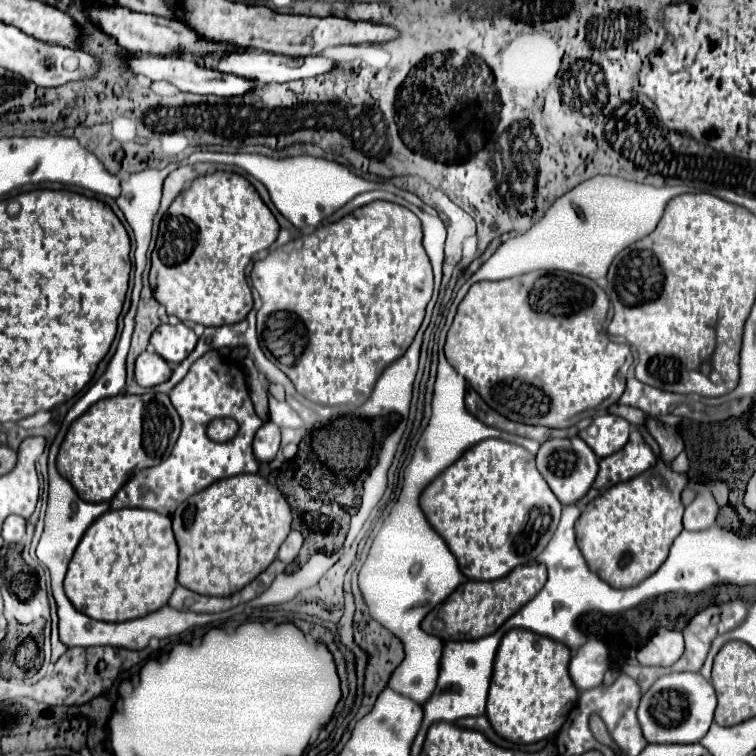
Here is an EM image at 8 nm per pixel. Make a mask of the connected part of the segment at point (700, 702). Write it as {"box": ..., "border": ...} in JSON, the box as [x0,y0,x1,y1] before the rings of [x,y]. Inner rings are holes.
{"box":[638,673,714,743],"border":[[[668,673],[642,695],[638,723],[648,743],[698,743],[712,725],[714,709],[714,687],[700,673]]]}

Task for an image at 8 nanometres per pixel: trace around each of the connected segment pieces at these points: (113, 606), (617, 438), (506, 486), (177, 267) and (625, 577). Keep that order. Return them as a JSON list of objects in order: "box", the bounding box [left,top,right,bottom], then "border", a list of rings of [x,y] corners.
[{"box":[64,509,178,621],"border":[[[146,509],[100,515],[84,533],[68,565],[64,591],[70,603],[98,621],[130,621],[164,607],[176,587],[178,547],[170,517]]]},{"box":[578,413,630,459],"border":[[[606,413],[594,417],[589,427],[578,433],[578,437],[584,439],[588,447],[602,459],[620,451],[628,441],[628,433],[630,423],[626,419]]]},{"box":[420,439,562,581],"border":[[[486,439],[464,451],[458,461],[444,469],[422,491],[420,507],[428,523],[446,541],[460,571],[474,581],[494,581],[508,575],[518,565],[532,563],[554,535],[562,511],[560,501],[538,473],[534,455],[502,439]]]},{"box":[152,171,278,327],"border":[[[216,171],[196,177],[192,185],[172,201],[168,213],[160,221],[156,247],[152,251],[152,271],[156,271],[154,299],[166,307],[168,315],[176,315],[180,321],[192,321],[206,327],[242,321],[252,309],[252,293],[244,279],[246,265],[252,261],[252,255],[268,249],[276,241],[278,231],[278,221],[242,175]]]},{"box":[576,461,686,589],"border":[[[658,461],[642,475],[612,485],[590,501],[576,521],[576,543],[590,571],[616,589],[638,585],[650,577],[664,563],[672,541],[682,531],[680,493],[686,485],[686,473],[676,473]]]}]

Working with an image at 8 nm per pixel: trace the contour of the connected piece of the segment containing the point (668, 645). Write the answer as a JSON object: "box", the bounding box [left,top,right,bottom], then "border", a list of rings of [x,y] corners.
{"box":[636,631,684,667],"border":[[[660,631],[638,651],[636,657],[640,665],[670,667],[680,659],[682,651],[684,651],[684,639],[680,631]]]}

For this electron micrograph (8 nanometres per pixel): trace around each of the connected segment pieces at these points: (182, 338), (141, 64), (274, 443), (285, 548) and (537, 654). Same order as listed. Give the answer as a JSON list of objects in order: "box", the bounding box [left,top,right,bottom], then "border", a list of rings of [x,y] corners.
[{"box":[150,323,198,363],"border":[[[184,323],[178,325],[160,325],[150,339],[154,351],[164,357],[168,363],[184,361],[196,347],[198,335]]]},{"box":[128,55,256,97],"border":[[[134,55],[132,59],[128,59],[130,69],[136,75],[148,77],[152,81],[170,81],[172,85],[176,85],[180,91],[188,91],[188,93],[198,93],[198,95],[222,95],[222,97],[236,97],[236,95],[246,95],[248,91],[256,89],[256,81],[254,79],[244,79],[232,73],[222,73],[216,69],[204,69],[200,67],[196,61],[188,59],[188,57],[152,57],[152,55]]]},{"box":[254,421,282,463],"border":[[[266,421],[254,437],[254,455],[256,455],[256,459],[264,461],[264,463],[272,461],[276,457],[278,449],[280,449],[280,439],[282,439],[280,427],[272,421]]]},{"box":[278,529,304,563],"border":[[[292,529],[290,535],[286,537],[286,541],[282,543],[280,551],[278,551],[278,559],[284,561],[284,563],[292,563],[296,559],[296,555],[298,555],[300,547],[302,547],[302,541],[304,541],[302,533],[296,531],[296,529]]]},{"box":[486,629,578,743],"border":[[[510,629],[496,653],[490,681],[486,717],[492,729],[512,743],[536,743],[558,733],[570,709],[578,701],[578,691],[568,675],[570,649],[564,643],[534,635],[526,629]]]}]

